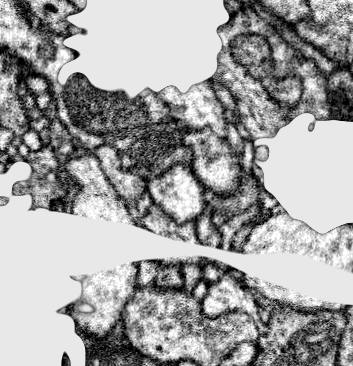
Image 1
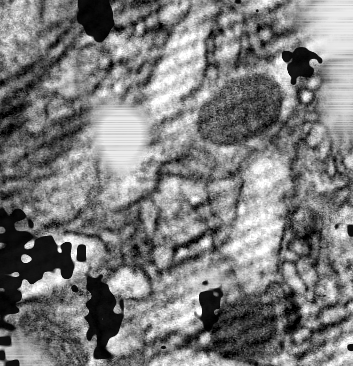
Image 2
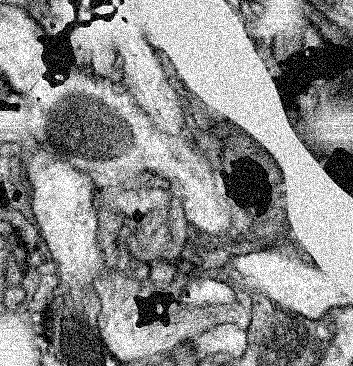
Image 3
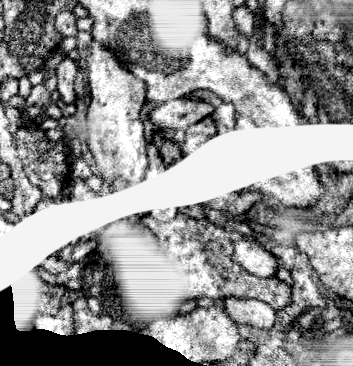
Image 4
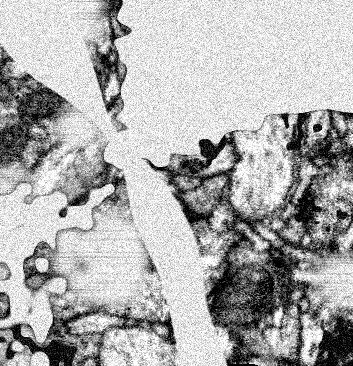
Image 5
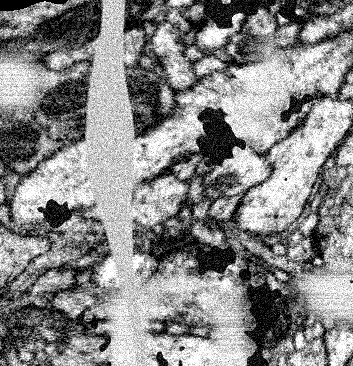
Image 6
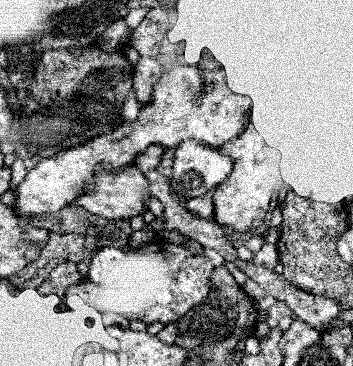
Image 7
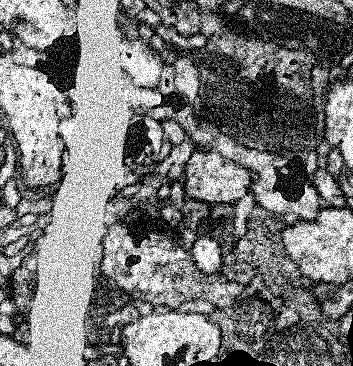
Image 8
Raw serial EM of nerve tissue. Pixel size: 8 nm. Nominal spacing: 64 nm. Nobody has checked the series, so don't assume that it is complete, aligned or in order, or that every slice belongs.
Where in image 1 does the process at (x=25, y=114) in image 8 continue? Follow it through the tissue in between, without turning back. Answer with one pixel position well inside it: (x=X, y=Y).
(x=103, y=282)

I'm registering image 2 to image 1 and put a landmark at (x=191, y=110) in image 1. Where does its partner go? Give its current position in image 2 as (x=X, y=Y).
(x=158, y=126)

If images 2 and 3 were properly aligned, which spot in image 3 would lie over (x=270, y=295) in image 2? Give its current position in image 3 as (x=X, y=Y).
(x=63, y=308)

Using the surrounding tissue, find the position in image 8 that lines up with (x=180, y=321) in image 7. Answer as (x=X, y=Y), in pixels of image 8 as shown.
(x=125, y=299)

